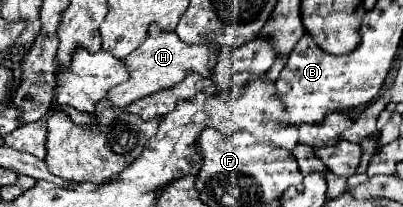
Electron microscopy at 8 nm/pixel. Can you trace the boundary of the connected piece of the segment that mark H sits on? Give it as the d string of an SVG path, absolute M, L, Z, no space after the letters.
M150 25L148 29L148 37L142 41L142 45L138 49L134 49L128 57L124 57L124 65L130 73L130 79L112 87L106 93L106 99L112 103L112 107L126 107L132 101L138 101L146 95L152 95L160 89L172 87L176 83L180 83L184 79L184 75L188 71L196 71L200 75L210 75L214 71L214 65L224 57L230 55L232 49L230 47L222 47L220 51L210 51L210 47L204 45L188 45L182 39L178 39L178 35L174 31L160 31L158 25Z

